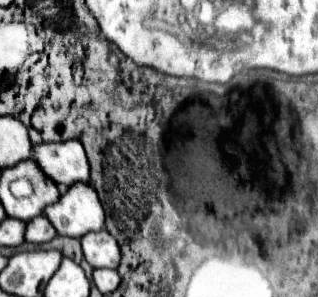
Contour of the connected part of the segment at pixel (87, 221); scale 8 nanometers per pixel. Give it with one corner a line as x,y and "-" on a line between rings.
86,182
70,186
58,202
46,206
44,216
54,224
60,236
70,238
82,238
88,232
98,232
104,228
106,220
96,190

